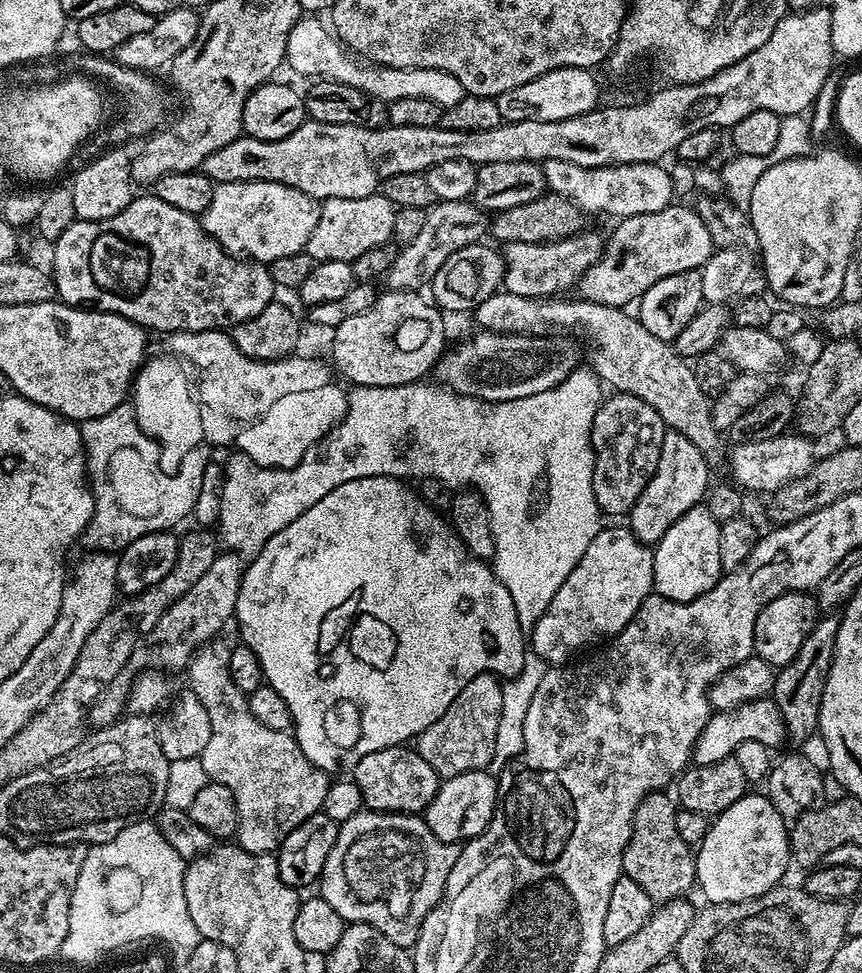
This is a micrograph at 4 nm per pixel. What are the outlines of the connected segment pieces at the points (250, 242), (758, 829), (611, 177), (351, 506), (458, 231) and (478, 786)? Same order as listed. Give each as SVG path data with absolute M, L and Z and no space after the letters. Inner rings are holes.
M258 180L235 185L236 197L228 196L229 185L216 184L212 189L210 206L202 214L205 230L218 241L227 245L228 219L232 212L236 217L232 224L236 227L236 248L240 254L250 253L251 259L257 262L269 262L283 255L307 249L308 239L318 222L320 213L317 201L304 196L302 190L285 184L276 184L272 180Z
M745 794L738 798L734 806L730 806L711 821L706 838L695 853L697 885L706 883L708 876L720 876L708 892L707 899L713 904L733 904L760 896L760 876L752 876L752 872L768 872L768 884L772 887L777 887L784 876L780 868L772 864L772 852L776 852L776 844L780 844L780 848L789 844L785 821L767 795L752 795ZM776 836L780 836L780 840L776 840ZM752 856L768 856L768 860L760 864L760 860L752 860Z
M546 160L542 164L544 177L548 188L557 196L565 196L571 200L577 208L588 212L601 212L604 216L616 216L615 218L627 218L638 214L654 214L654 210L662 210L673 203L674 195L671 190L671 174L663 163L638 162L637 164L607 164L601 168L587 168L578 166L574 162L562 162L561 160Z
M371 476L354 478L354 482L342 482L342 486L330 490L326 498L314 502L310 510L298 514L290 526L278 530L274 538L267 540L258 555L247 561L244 576L240 580L234 617L234 624L240 627L239 639L258 658L264 684L273 688L286 704L291 720L290 732L300 747L300 753L325 774L347 773L366 754L403 745L442 718L450 702L454 702L460 693L461 684L456 680L444 680L444 676L436 676L436 680L424 680L424 672L416 672L416 668L424 668L424 660L432 660L428 668L444 668L444 660L456 660L456 672L460 672L460 656L463 654L464 672L470 678L485 675L486 670L491 670L500 678L516 678L524 666L526 632L518 622L514 598L508 596L499 575L485 561L469 556L451 523L445 517L443 520L440 517L443 515L437 509L431 508L404 484L407 483L403 479L394 476Z
M441 200L433 203L426 214L426 222L422 230L412 241L401 247L398 258L386 273L387 287L393 292L416 292L420 287L431 285L434 274L458 250L477 243L480 236L486 232L486 212L477 208L475 203L468 200ZM485 216L485 220L484 220Z
M491 771L467 772L447 777L441 783L434 798L424 808L422 819L430 834L443 844L459 845L461 842L475 839L487 830L496 808L496 779Z

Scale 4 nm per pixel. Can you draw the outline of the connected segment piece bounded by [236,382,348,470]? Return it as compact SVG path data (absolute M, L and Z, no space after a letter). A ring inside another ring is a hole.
M333 382L301 393L286 394L275 400L270 410L239 433L236 446L243 455L263 468L293 468L344 420L348 413L348 392Z

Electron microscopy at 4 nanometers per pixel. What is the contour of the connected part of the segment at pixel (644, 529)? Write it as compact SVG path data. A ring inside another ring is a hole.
M671 430L665 431L662 438L662 450L658 454L658 466L646 486L646 490L634 502L631 512L626 517L627 527L635 536L646 545L655 546L686 514L686 510L697 507L705 499L706 493L710 487L708 480L708 460L709 457L690 438L681 432Z

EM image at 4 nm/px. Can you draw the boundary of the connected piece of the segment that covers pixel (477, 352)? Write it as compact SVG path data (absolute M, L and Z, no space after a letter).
M483 330L477 333L477 336L470 337L465 344L458 345L453 352L445 351L438 361L438 373L440 372L441 376L439 379L457 396L489 400L491 404L530 398L530 394L542 394L560 384L571 372L577 371L576 359L579 358L580 352L568 340L555 344L547 335L519 336L509 332L485 332Z

